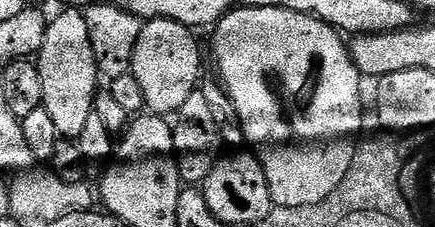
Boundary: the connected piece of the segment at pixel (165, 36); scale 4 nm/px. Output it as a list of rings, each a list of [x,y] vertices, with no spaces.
[[[150,19],[141,26],[130,73],[142,85],[144,106],[149,112],[171,116],[197,90],[201,82],[200,47],[192,35],[193,28],[183,27],[173,19]]]

